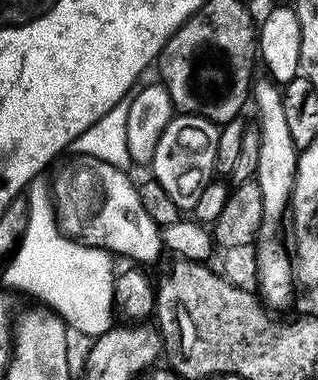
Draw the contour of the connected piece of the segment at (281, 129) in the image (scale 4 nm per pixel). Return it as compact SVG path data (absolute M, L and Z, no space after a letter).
M260 88L256 92L256 108L260 111L260 149L256 152L256 164L254 160L254 179L264 201L264 216L268 218L280 216L283 212L285 215L289 211L298 159L298 150L290 138L290 132L286 130L281 93L272 88Z

